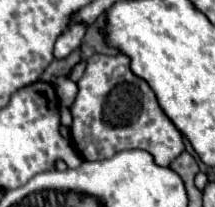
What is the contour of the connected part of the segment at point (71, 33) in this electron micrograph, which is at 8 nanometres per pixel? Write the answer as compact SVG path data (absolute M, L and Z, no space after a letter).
M73 21L73 23L61 33L61 37L55 41L55 49L53 49L55 59L63 59L63 57L67 57L73 49L77 49L79 43L81 43L81 39L83 39L83 35L85 35L85 31L87 31L87 25L85 25L83 21Z

